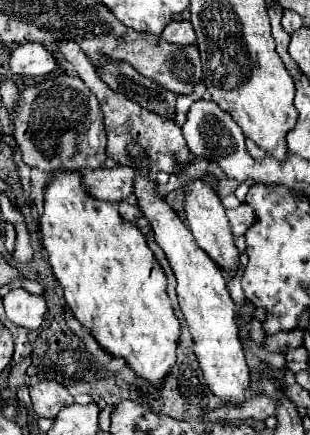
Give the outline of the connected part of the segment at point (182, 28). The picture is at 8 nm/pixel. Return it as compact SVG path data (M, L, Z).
M171 21L163 29L161 37L175 45L195 45L195 31L189 21Z

